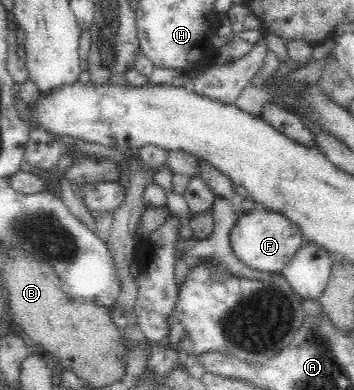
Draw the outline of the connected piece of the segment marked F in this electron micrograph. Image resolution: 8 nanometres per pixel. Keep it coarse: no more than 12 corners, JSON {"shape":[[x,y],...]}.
{"shape":[[256,204],[231,229],[237,259],[280,272],[305,244],[299,227]]}

